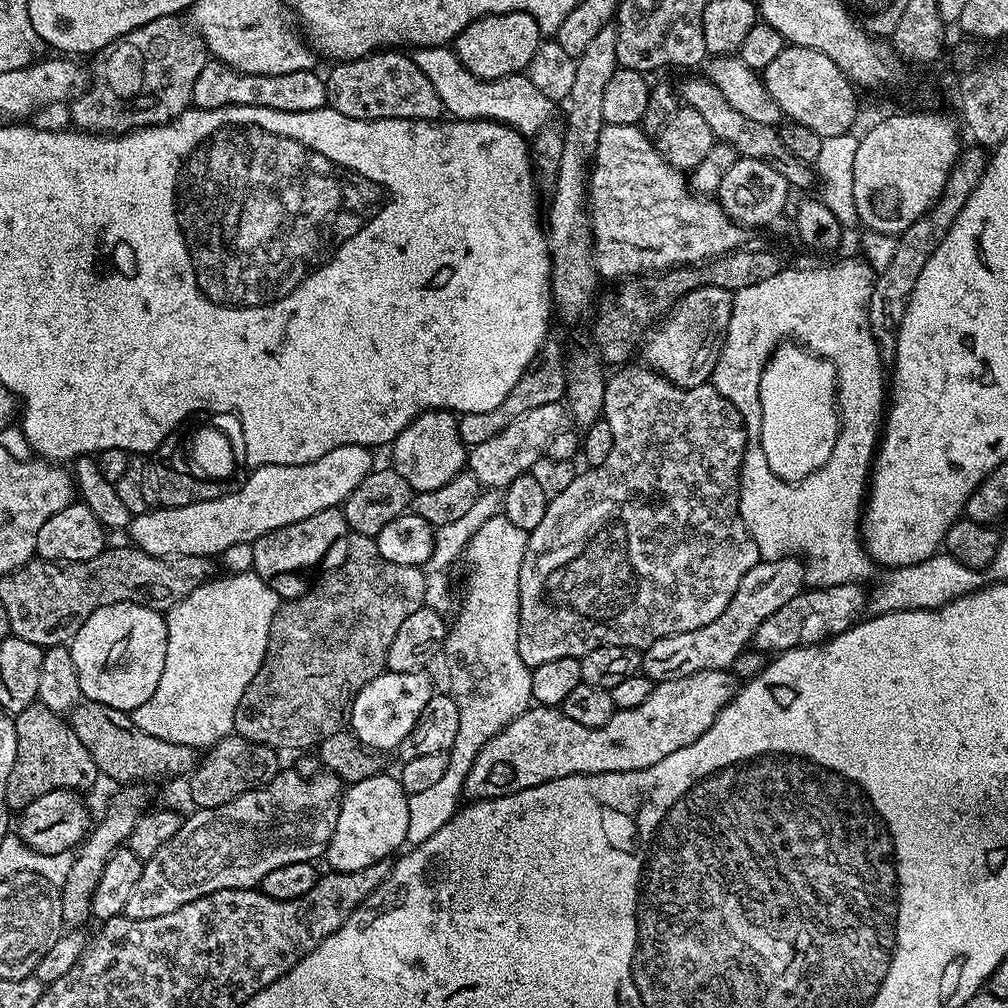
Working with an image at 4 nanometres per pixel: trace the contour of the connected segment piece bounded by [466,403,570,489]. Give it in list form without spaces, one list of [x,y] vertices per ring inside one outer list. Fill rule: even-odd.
[[[563,403],[538,406],[538,410],[526,410],[526,414],[514,418],[514,422],[510,422],[510,426],[502,430],[502,434],[494,434],[494,438],[468,448],[467,471],[472,472],[485,489],[508,488],[514,478],[531,473],[534,464],[547,453],[550,438],[569,427],[569,424],[570,413]]]

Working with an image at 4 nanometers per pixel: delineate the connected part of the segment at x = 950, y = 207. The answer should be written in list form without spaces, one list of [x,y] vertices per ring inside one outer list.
[[[968,146],[956,157],[956,165],[950,170],[950,178],[946,178],[946,186],[942,194],[933,202],[932,208],[922,218],[914,222],[906,231],[896,237],[894,255],[886,265],[886,270],[876,273],[874,290],[870,294],[868,321],[874,334],[876,344],[880,348],[880,359],[891,362],[896,359],[896,332],[900,328],[902,318],[906,314],[906,306],[910,302],[910,294],[914,290],[914,282],[918,282],[918,274],[922,274],[922,266],[926,266],[930,254],[938,250],[942,238],[954,226],[954,218],[962,214],[962,206],[970,198],[970,194],[978,186],[984,173],[986,156],[979,147]]]

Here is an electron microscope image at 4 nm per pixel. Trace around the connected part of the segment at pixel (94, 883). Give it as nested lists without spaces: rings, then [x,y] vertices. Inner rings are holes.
[[[124,786],[120,793],[112,800],[112,805],[104,812],[100,821],[95,821],[94,827],[89,831],[86,839],[79,845],[75,853],[76,861],[68,868],[68,877],[62,880],[60,894],[60,909],[64,915],[64,924],[68,926],[80,926],[84,919],[89,919],[92,910],[92,891],[98,886],[98,882],[104,873],[106,862],[110,854],[127,841],[130,830],[134,830],[134,822],[144,815],[144,792],[140,786]]]

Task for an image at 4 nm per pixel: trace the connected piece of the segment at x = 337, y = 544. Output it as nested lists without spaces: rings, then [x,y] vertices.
[[[340,508],[318,510],[318,514],[310,514],[310,518],[302,518],[302,522],[287,524],[270,534],[262,534],[262,538],[253,540],[251,543],[254,554],[252,571],[259,574],[262,582],[266,582],[266,586],[270,586],[270,590],[274,590],[277,596],[284,600],[295,600],[297,596],[308,591],[317,578],[342,566],[342,562],[346,558],[349,535],[350,529]]]

